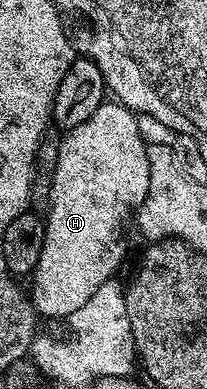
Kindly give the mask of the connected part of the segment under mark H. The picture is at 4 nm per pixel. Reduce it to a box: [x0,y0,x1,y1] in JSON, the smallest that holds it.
[30,101,149,321]

